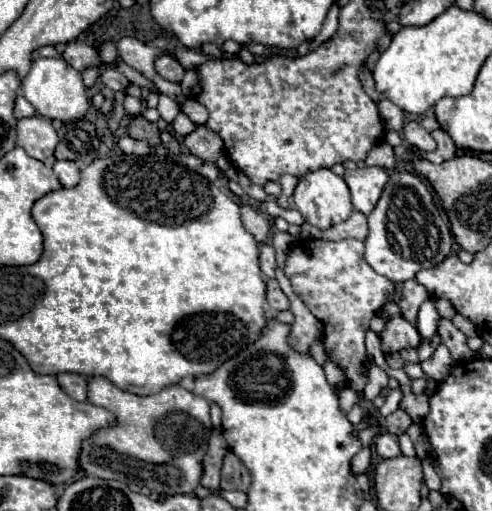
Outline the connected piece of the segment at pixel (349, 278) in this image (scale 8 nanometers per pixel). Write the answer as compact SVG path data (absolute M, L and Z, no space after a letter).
M302 240L298 242L286 260L286 268L284 268L286 276L292 282L294 292L300 296L300 300L306 304L306 308L324 324L324 336L322 336L322 344L326 350L326 356L330 362L334 362L346 376L346 384L348 388L356 390L358 394L362 394L364 386L366 386L366 378L360 376L360 366L362 362L366 362L366 348L364 348L364 332L368 330L370 318L386 304L392 302L396 296L394 284L390 280L386 280L384 276L376 274L372 270L372 266L364 260L364 242L360 240L340 240L340 242L328 242L328 240Z

